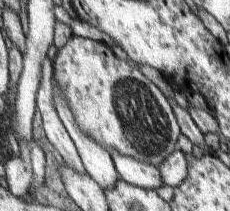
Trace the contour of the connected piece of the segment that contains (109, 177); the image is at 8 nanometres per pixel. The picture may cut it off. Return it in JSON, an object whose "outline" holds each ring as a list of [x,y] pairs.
{"outline":[[[53,84],[53,99],[58,116],[61,118],[67,133],[71,136],[78,154],[84,163],[86,173],[104,190],[112,188],[120,178],[114,166],[112,155],[93,138],[87,137],[73,117],[65,98]]]}

